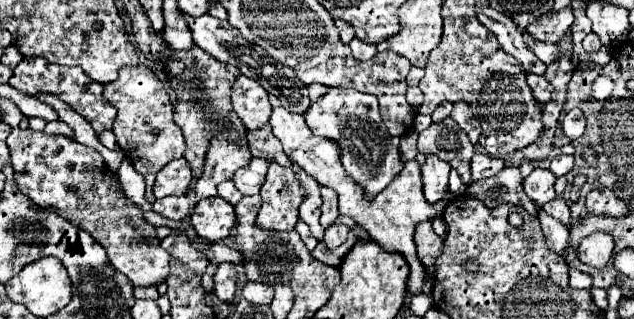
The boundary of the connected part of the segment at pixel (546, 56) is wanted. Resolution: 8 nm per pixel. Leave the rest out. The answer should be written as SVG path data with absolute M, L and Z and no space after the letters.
M524 33L524 39L526 39L526 43L528 43L528 47L536 53L536 57L542 61L542 63L554 63L554 61L558 61L558 49L554 47L554 45L546 45L546 43L532 43L530 41L530 37Z

